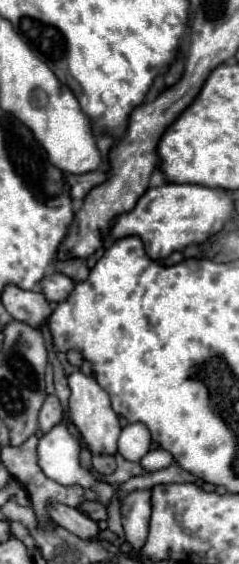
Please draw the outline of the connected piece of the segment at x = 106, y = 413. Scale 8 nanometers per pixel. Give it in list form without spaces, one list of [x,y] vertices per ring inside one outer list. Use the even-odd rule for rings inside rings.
[[[73,371],[67,377],[67,381],[69,381],[69,389],[71,389],[69,417],[71,417],[73,425],[79,429],[79,433],[83,435],[89,451],[113,455],[117,451],[117,439],[119,439],[119,433],[121,433],[121,423],[119,423],[117,413],[111,407],[109,393],[97,385],[95,377],[85,375],[81,371]]]

